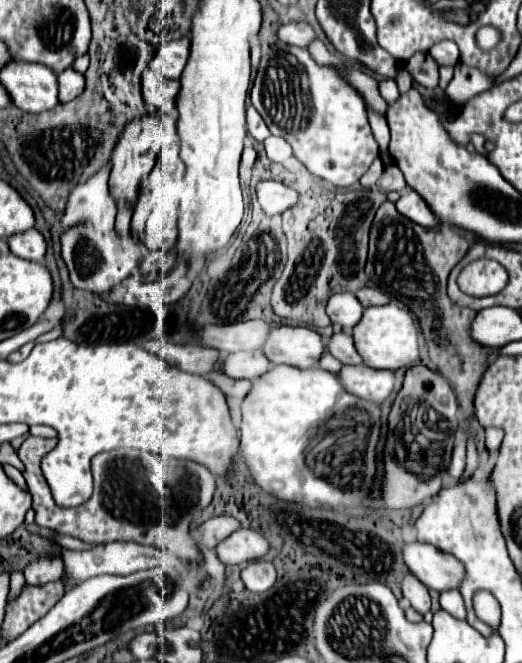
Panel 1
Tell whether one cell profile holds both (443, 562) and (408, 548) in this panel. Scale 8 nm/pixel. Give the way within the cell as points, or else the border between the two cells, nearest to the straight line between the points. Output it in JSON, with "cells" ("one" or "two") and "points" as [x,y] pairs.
{"cells":"one","points":[[426,553]]}

